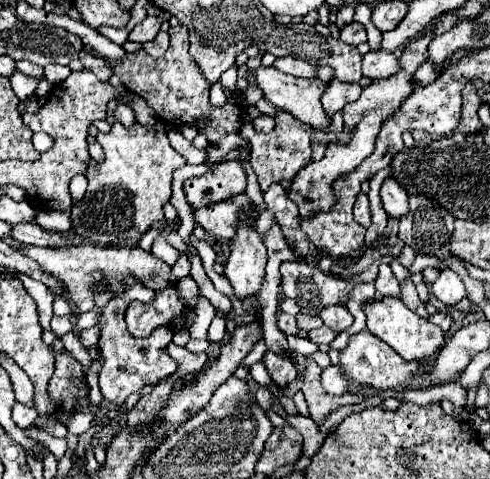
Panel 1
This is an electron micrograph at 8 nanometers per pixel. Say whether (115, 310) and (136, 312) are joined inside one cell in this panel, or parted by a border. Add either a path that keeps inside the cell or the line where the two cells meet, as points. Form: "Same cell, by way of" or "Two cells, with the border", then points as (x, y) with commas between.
Two cells, with the border (126, 311), (126, 327), (132, 337), (142, 339), (151, 337), (151, 334), (161, 326), (168, 326), (170, 329), (173, 329)

